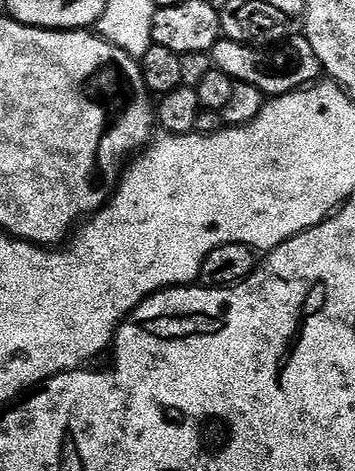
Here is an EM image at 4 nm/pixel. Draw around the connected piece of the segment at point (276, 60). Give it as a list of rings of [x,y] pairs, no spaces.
[[[221,37],[211,48],[213,67],[226,72],[226,76],[230,76],[233,82],[250,84],[266,96],[275,96],[303,90],[321,77],[320,61],[318,56],[314,56],[314,48],[310,48],[310,40],[306,37],[290,39],[281,50],[276,50],[273,54],[263,54],[246,43],[244,40]]]

